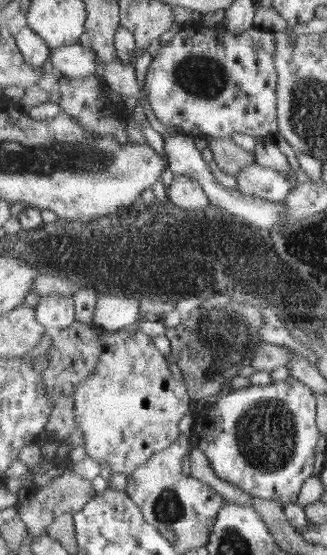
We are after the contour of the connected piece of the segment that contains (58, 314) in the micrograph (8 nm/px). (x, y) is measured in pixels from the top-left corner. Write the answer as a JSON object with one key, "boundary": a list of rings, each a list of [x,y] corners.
{"boundary":[[[43,297],[37,305],[37,319],[54,340],[75,321],[75,303],[61,297]]]}

